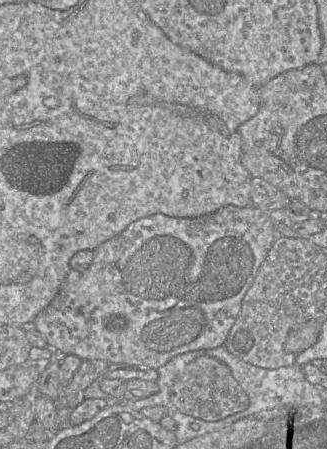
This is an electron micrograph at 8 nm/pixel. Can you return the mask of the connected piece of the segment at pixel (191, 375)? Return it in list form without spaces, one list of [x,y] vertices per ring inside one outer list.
[[[202,356],[187,364],[176,377],[170,392],[170,403],[186,415],[204,421],[218,421],[247,409],[249,398],[224,363]]]

